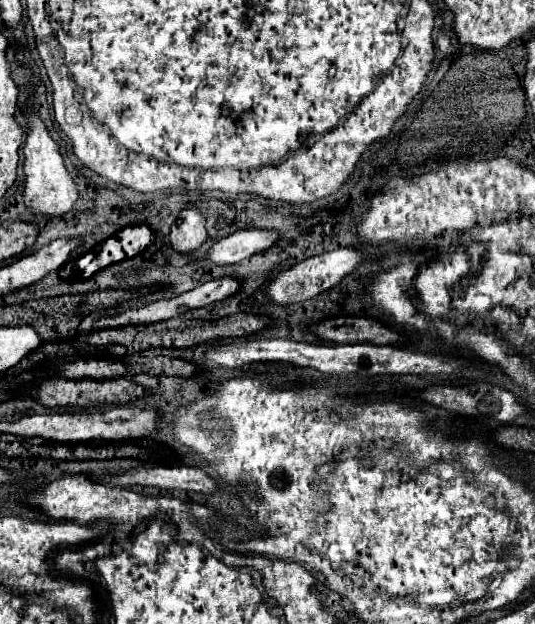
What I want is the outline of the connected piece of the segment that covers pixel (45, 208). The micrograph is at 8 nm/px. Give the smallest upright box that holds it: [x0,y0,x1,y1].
[23,109,77,217]

